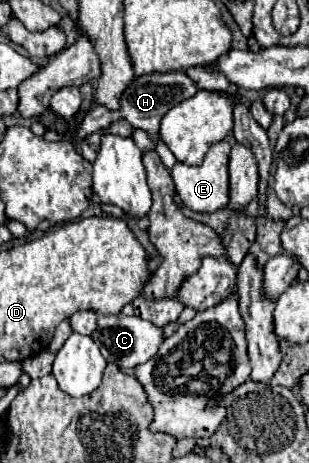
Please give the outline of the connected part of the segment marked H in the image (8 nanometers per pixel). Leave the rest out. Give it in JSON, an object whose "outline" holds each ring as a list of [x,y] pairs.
{"outline":[[[153,72],[153,74],[137,76],[137,78],[125,88],[125,92],[123,92],[123,96],[121,96],[121,108],[119,108],[119,110],[109,110],[109,108],[97,104],[91,112],[87,112],[87,116],[85,116],[85,120],[83,120],[83,124],[81,124],[81,128],[79,128],[79,132],[77,132],[75,136],[67,138],[67,136],[61,136],[61,134],[53,132],[53,130],[47,130],[47,132],[43,134],[43,138],[45,138],[45,140],[71,140],[71,142],[75,142],[75,140],[83,140],[85,136],[97,132],[97,130],[103,130],[103,128],[109,126],[111,122],[125,120],[125,122],[129,122],[133,128],[143,128],[143,130],[155,140],[155,144],[157,144],[157,154],[159,154],[161,162],[165,164],[167,170],[171,170],[171,168],[175,166],[177,158],[175,158],[173,152],[157,138],[157,134],[159,134],[159,124],[161,124],[161,118],[167,114],[169,108],[177,106],[177,104],[183,102],[185,98],[195,96],[195,92],[197,92],[197,86],[193,84],[193,80],[191,80],[185,72],[165,72],[165,74]]]}

